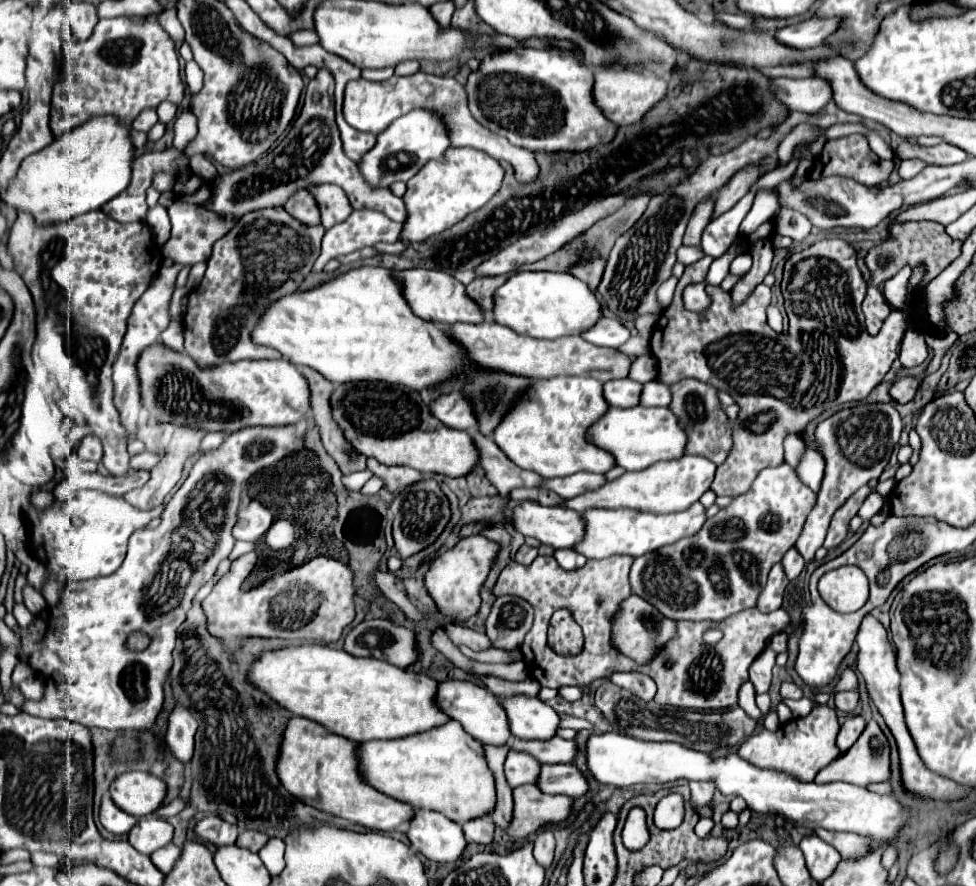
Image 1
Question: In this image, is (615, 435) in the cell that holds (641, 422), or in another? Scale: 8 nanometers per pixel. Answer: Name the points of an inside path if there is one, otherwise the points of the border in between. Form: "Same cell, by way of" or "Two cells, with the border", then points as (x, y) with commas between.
Same cell, by way of (626, 423)

